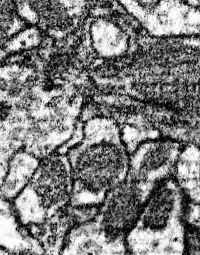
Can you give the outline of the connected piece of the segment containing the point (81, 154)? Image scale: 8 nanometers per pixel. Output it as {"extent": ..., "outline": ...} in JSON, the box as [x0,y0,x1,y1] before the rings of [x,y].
{"extent":[67,117,129,207],"outline":[[[93,117],[85,123],[83,127],[85,137],[79,145],[69,149],[67,157],[73,167],[73,195],[71,195],[71,205],[73,207],[91,207],[91,205],[101,205],[105,199],[105,193],[125,181],[127,169],[129,169],[129,157],[127,151],[123,149],[121,141],[121,131],[115,119],[111,117]]]}

